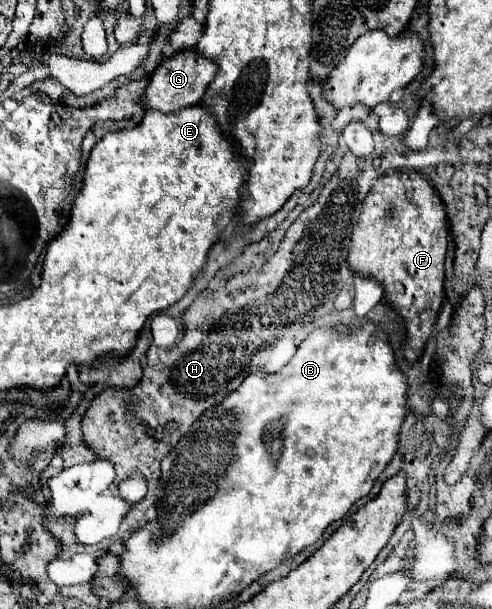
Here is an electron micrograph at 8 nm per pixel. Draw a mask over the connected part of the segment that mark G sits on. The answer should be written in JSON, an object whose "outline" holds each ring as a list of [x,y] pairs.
{"outline":[[[180,51],[180,53],[164,59],[156,67],[156,71],[152,73],[150,83],[144,89],[138,103],[144,109],[156,109],[162,113],[172,113],[172,111],[196,105],[202,99],[208,83],[214,79],[214,75],[216,75],[216,65],[210,59],[204,59],[198,53],[194,55],[194,51]]]}

